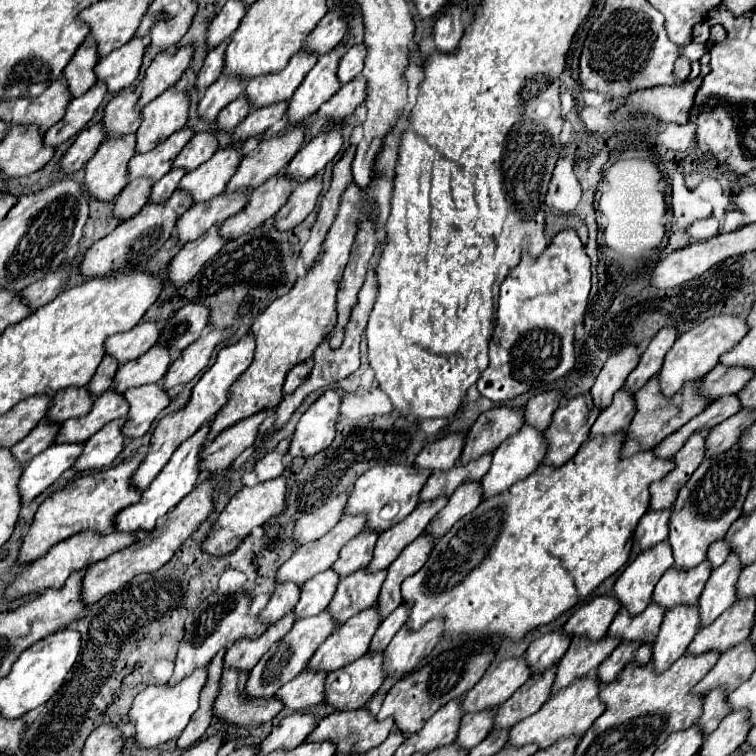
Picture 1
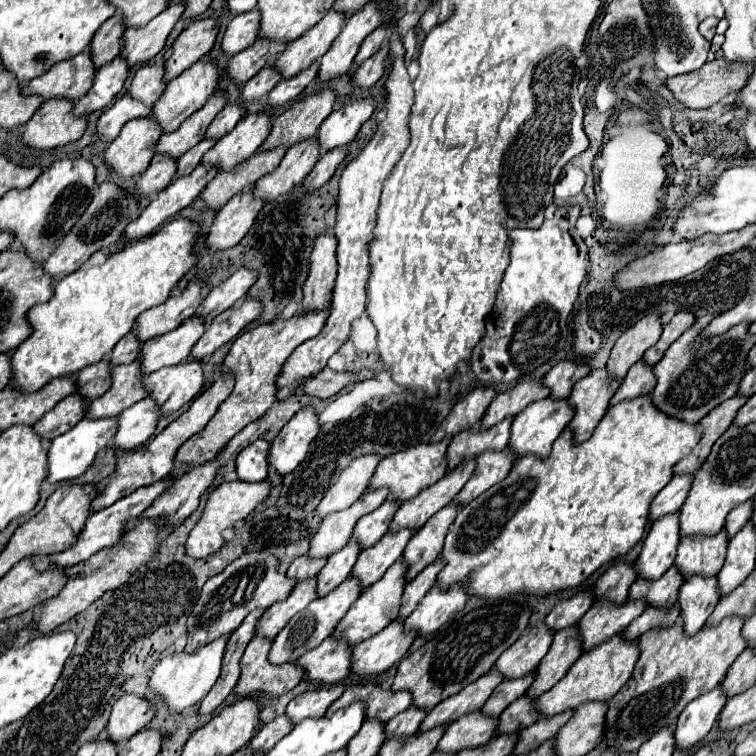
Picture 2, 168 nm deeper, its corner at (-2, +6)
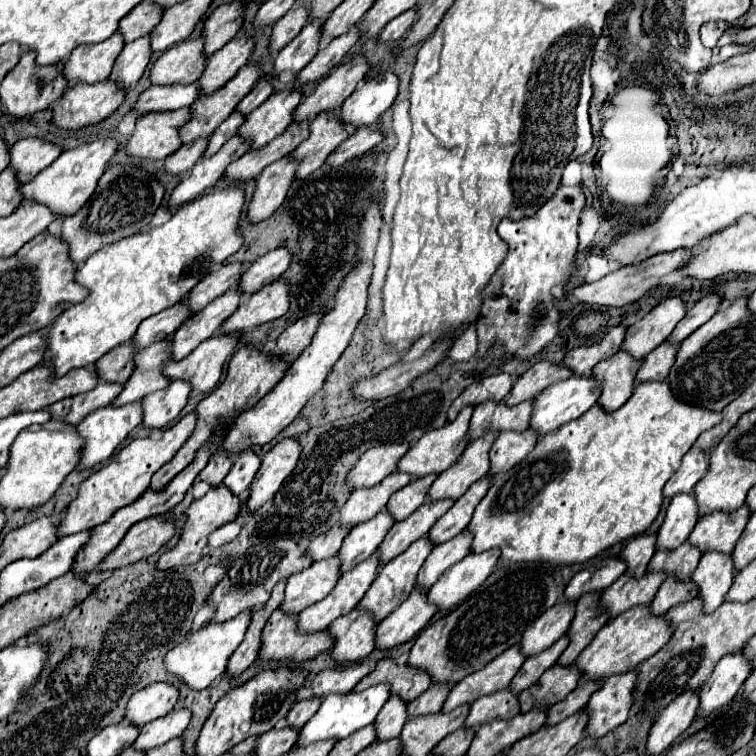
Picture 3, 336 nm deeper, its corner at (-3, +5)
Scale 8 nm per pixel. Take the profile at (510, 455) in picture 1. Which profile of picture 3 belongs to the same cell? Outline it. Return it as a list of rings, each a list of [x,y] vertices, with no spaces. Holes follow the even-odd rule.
[[[572,374],[572,378],[564,380],[564,382],[556,382],[552,386],[548,386],[548,390],[540,392],[534,400],[534,410],[532,410],[532,422],[530,428],[534,428],[540,436],[558,430],[562,424],[580,418],[584,412],[588,412],[600,398],[600,380],[594,376],[576,376]]]

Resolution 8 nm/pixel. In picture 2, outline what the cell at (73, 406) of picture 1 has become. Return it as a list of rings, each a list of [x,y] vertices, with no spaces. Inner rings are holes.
[[[99,361],[77,373],[77,391],[75,393],[81,395],[85,401],[93,401],[93,399],[101,397],[109,387],[111,387],[111,369],[109,369],[107,361]]]

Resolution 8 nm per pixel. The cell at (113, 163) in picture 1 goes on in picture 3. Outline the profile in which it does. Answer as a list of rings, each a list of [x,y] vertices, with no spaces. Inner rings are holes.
[[[190,108],[168,114],[142,114],[126,146],[126,154],[144,160],[164,160],[182,146],[178,130],[190,120]]]

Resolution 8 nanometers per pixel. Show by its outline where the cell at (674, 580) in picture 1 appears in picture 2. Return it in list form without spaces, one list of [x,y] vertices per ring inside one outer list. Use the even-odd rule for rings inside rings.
[[[725,531],[713,537],[685,537],[679,543],[675,567],[681,573],[681,577],[685,577],[685,581],[695,575],[713,577],[725,561],[725,551],[727,551]]]

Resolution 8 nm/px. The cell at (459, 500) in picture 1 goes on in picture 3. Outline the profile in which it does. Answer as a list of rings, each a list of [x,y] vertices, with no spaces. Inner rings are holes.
[[[504,430],[498,434],[492,450],[490,450],[490,474],[500,474],[516,466],[538,442],[536,430]]]

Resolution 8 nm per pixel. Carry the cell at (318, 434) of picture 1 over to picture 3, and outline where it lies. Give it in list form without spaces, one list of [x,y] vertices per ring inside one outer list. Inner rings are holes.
[[[292,438],[280,440],[264,458],[262,466],[248,488],[246,506],[250,512],[258,512],[268,500],[274,498],[276,490],[284,482],[284,478],[294,470],[300,456],[300,442]]]

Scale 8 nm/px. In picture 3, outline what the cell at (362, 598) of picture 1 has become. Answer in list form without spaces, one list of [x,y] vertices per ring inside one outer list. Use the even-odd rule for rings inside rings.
[[[438,500],[438,502],[424,502],[414,514],[410,514],[406,520],[396,522],[390,532],[386,534],[384,542],[380,544],[380,558],[382,562],[392,560],[394,556],[402,554],[414,540],[422,538],[434,522],[446,514],[446,510],[454,504],[454,500]]]

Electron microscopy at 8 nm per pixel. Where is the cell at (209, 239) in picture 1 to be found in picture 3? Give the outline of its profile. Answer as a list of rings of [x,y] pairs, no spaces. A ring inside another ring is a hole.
[[[282,158],[264,168],[264,172],[256,180],[256,194],[250,202],[250,222],[260,222],[276,212],[296,178],[296,166],[296,160]]]

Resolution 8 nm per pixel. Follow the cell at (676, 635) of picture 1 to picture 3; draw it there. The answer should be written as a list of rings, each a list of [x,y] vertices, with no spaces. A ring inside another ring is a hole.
[[[706,552],[692,576],[698,586],[698,594],[704,600],[704,612],[714,612],[722,602],[726,592],[734,582],[734,566],[732,554]]]

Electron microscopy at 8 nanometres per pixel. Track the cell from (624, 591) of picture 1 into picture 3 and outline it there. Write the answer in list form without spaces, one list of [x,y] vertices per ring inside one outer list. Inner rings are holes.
[[[678,494],[676,498],[672,498],[664,524],[658,530],[658,548],[676,548],[680,546],[688,534],[692,532],[692,528],[696,526],[700,514],[698,514],[698,506],[696,506],[696,496],[692,494]]]

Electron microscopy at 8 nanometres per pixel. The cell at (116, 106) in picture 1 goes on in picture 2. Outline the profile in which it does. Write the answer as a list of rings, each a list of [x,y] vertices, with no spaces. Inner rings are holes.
[[[153,63],[153,65],[141,65],[129,85],[127,95],[131,95],[135,101],[143,105],[153,105],[165,89],[163,83],[163,63]]]

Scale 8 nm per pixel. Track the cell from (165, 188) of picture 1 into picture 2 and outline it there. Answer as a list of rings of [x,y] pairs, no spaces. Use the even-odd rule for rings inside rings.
[[[203,139],[201,143],[197,143],[193,149],[189,149],[185,155],[181,155],[177,159],[177,171],[175,171],[175,177],[173,181],[189,175],[199,163],[201,163],[201,157],[215,145],[215,141],[209,141],[209,139]]]

